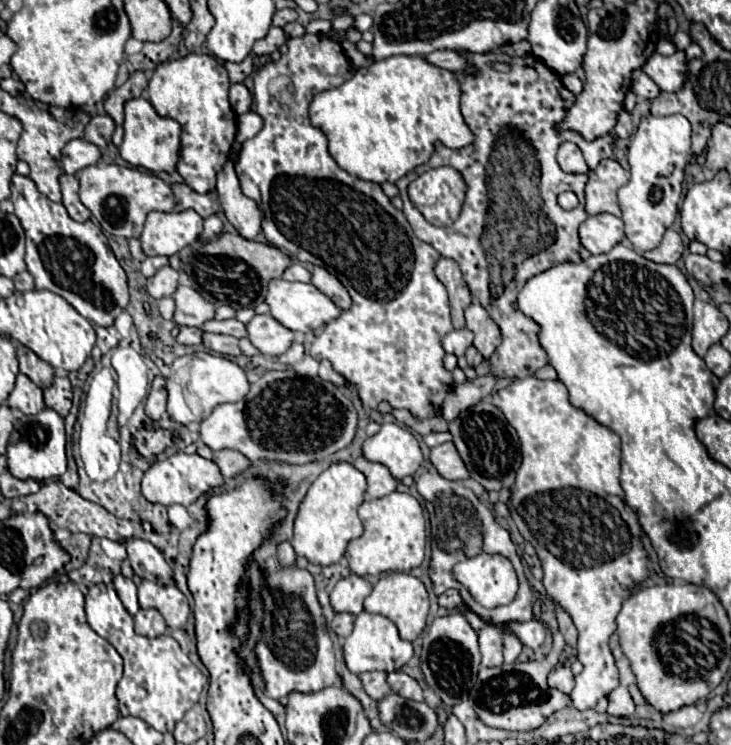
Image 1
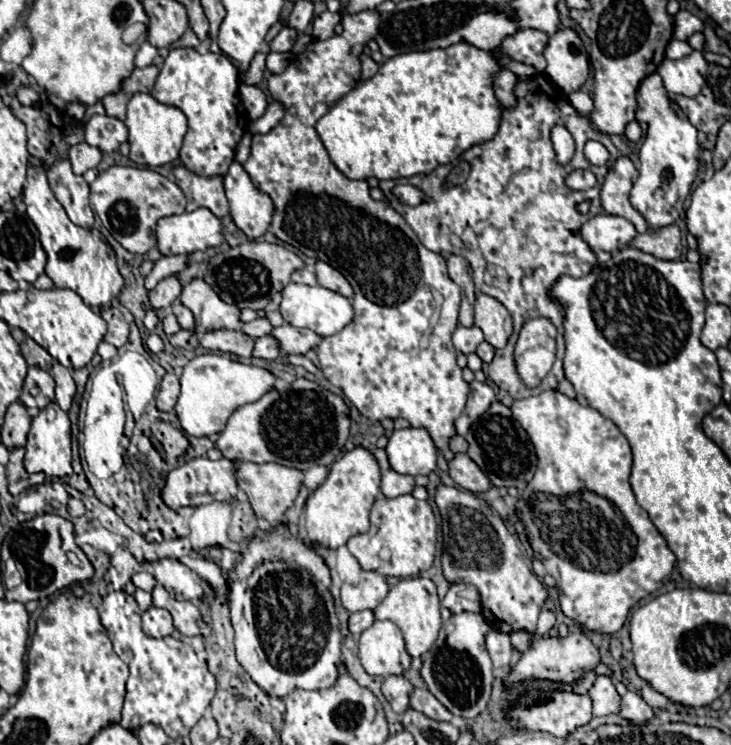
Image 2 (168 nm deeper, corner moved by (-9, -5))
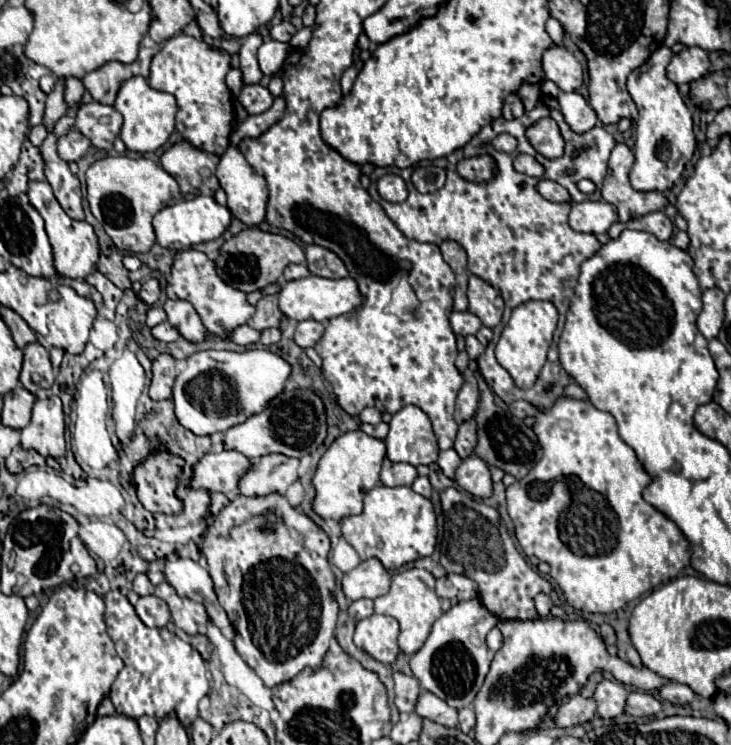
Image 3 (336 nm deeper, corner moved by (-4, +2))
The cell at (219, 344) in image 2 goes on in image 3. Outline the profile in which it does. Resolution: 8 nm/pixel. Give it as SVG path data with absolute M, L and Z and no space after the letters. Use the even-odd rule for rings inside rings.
M245 324L245 326L239 326L235 332L231 332L231 336L229 336L229 338L231 338L233 342L241 344L241 346L249 346L249 344L257 344L257 342L259 342L261 332Z

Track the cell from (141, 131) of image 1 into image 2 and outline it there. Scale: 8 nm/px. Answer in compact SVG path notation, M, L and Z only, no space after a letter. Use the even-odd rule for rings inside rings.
M140 93L140 95L134 95L130 99L128 115L126 115L124 123L126 123L128 131L130 131L130 137L128 137L130 159L136 165L160 167L160 165L166 165L166 163L172 163L172 161L178 159L184 135L188 131L186 115L180 109L162 105L148 93Z

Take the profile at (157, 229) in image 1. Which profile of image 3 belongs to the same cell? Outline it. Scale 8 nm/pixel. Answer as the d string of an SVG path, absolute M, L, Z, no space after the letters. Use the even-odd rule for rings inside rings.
M197 196L197 198L181 200L173 206L159 210L153 216L153 228L157 234L157 242L161 246L171 248L171 250L183 250L183 248L197 246L201 242L209 242L209 240L223 236L223 232L231 224L231 220L233 220L231 210L227 206L217 204L217 200L213 196Z

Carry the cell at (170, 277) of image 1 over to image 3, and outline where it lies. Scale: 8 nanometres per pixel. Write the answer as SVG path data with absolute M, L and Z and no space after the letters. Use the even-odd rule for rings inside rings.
M149 278L147 282L143 282L143 286L141 286L141 292L139 292L139 298L141 298L145 304L153 306L153 304L159 300L159 292L161 292L161 288L159 288L159 282L157 282L155 278Z

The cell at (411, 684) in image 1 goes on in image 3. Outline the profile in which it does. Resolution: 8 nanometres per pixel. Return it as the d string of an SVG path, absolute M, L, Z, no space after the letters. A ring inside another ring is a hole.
M421 692L421 698L417 702L415 712L421 718L433 720L433 722L437 722L441 726L457 728L457 710L451 708L451 706L447 706L447 702L443 702L441 698L437 698L431 692Z

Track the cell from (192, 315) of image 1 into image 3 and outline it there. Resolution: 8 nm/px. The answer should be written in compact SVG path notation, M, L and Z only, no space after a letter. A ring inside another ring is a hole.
M199 250L175 252L175 260L171 266L171 278L167 282L165 292L169 298L179 298L179 300L191 302L195 306L195 310L199 312L205 328L219 338L227 338L237 326L247 324L249 318L255 314L255 306L251 306L247 302L247 294L241 290L235 290L231 284L223 282L215 270L215 262Z

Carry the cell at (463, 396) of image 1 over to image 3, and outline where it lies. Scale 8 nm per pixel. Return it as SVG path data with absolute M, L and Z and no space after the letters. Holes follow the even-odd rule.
M465 370L465 384L457 396L457 406L455 406L455 422L461 424L465 420L469 420L475 410L477 410L477 404L479 404L479 388L477 388L477 380L473 376L471 370Z

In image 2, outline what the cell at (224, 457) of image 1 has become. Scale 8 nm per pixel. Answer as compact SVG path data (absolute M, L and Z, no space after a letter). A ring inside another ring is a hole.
M234 461L236 467L236 481L238 487L248 495L252 509L258 517L266 519L272 529L284 523L284 511L294 503L300 485L302 485L302 473L292 467L284 467L278 463L250 463L250 461Z

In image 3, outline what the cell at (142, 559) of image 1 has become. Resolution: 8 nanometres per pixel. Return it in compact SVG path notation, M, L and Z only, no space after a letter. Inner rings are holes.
M191 558L167 560L165 578L179 592L179 596L187 596L191 600L201 602L207 608L211 622L221 630L225 638L229 640L235 638L235 628L231 620L227 618L227 612L219 606L215 590L213 590L213 580L203 566L199 566Z

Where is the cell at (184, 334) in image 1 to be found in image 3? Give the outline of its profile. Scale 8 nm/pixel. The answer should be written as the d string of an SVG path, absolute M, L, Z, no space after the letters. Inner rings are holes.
M161 322L161 324L153 326L153 328L151 328L151 334L153 334L157 340L161 340L161 342L175 342L175 340L181 338L179 332L175 332L175 328L171 328L171 324L167 324L167 322Z

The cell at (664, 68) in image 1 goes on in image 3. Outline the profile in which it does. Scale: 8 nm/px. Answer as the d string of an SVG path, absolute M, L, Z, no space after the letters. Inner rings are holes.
M697 46L683 48L673 56L671 64L667 66L667 76L675 84L687 84L703 78L709 72L709 66L711 64L703 48L697 48Z

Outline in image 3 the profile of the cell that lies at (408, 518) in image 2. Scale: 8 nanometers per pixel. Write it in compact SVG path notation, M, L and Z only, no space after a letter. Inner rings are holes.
M375 486L365 496L365 508L359 516L341 520L343 538L357 550L361 560L377 558L387 570L397 570L409 562L431 556L437 544L437 518L433 504L411 486Z

